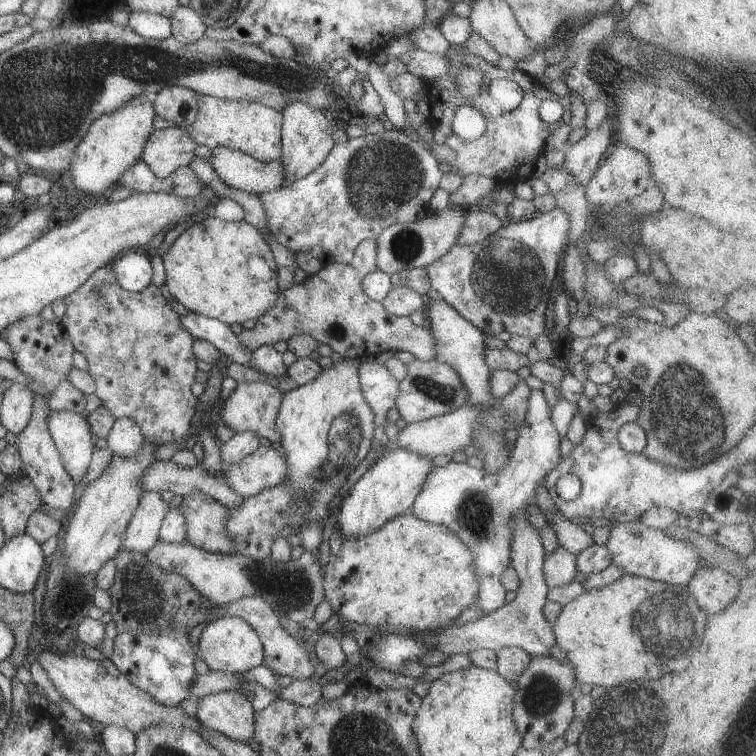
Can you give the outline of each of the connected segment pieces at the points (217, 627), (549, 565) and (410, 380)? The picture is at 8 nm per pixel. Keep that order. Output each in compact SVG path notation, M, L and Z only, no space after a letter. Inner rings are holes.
M235 616L217 617L208 622L198 638L199 658L205 662L209 671L238 674L262 664L263 651L259 636L249 622Z
M558 546L551 553L544 554L542 575L548 588L563 586L573 579L576 571L576 556L566 548Z
M414 358L406 365L405 377L398 382L398 396L395 398L394 406L399 417L406 423L443 415L467 404L467 390L463 386L463 380L447 362L439 362L437 358L432 360Z

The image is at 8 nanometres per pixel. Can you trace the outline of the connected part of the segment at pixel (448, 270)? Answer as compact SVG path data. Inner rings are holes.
M557 206L546 213L540 212L535 218L525 219L524 221L517 221L515 223L506 222L506 224L504 224L498 231L495 231L492 235L485 237L481 242L472 245L451 245L443 256L435 259L426 267L426 274L429 278L430 287L440 294L443 302L451 306L451 308L455 310L461 318L467 320L472 326L475 326L475 328L477 328L483 335L496 337L497 333L507 331L511 336L522 335L537 338L543 332L543 311L545 310L549 293L551 290L554 290L551 286L551 280L553 280L556 274L558 274L557 260L559 260L561 250L564 250L568 230L568 215L563 211L563 209L560 209Z

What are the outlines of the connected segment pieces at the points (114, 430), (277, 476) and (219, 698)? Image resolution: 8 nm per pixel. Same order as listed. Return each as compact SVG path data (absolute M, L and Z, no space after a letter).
M125 417L115 419L106 436L106 447L121 458L135 456L143 444L145 440L141 430L133 420Z
M259 445L251 454L223 467L227 486L242 497L267 490L283 481L285 462L280 451Z
M211 692L195 698L195 717L201 725L234 741L247 743L253 730L253 709L247 695Z

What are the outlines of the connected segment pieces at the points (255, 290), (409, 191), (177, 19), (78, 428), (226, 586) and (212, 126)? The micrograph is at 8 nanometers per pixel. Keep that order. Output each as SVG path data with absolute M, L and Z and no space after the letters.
M212 215L208 216L200 222L191 223L173 240L167 251L161 254L165 271L164 285L171 297L193 314L219 320L225 325L241 325L247 320L256 321L275 304L279 289L276 286L275 276L263 282L248 274L246 260L250 254L257 254L265 258L267 262L271 254L269 245L253 225L245 220L225 222Z
M395 128L395 130L385 130L372 135L347 139L342 143L335 143L331 147L329 154L323 159L323 162L318 167L315 167L315 170L312 170L307 176L297 179L286 187L281 186L272 191L261 193L258 199L264 208L266 228L281 246L292 250L294 253L297 251L311 253L311 256L314 256L322 264L340 263L340 265L343 265L351 260L355 247L363 242L363 240L375 240L383 229L386 229L393 223L414 223L427 216L429 214L429 198L433 196L433 192L438 188L437 184L441 174L439 162L437 162L436 158L417 140L413 140L407 133Z
M177 5L168 19L171 36L181 44L194 43L204 36L206 26L201 17L188 6Z
M50 412L46 419L49 435L57 448L63 468L71 477L75 486L75 496L68 508L74 512L82 490L89 482L83 480L94 451L95 438L90 432L88 422L73 412Z
M156 540L144 555L159 570L178 572L207 603L215 606L223 606L239 598L261 597L277 616L285 616L291 622L298 623L312 618L317 604L324 596L322 566L311 551L302 552L297 559L289 559L287 562L273 562L271 556L255 561L233 552L207 552L191 546L187 540L174 543Z
M196 93L196 99L198 111L195 120L184 128L195 144L201 144L209 149L219 145L226 146L264 163L279 158L282 147L280 143L281 112L259 103L230 101L201 93Z

